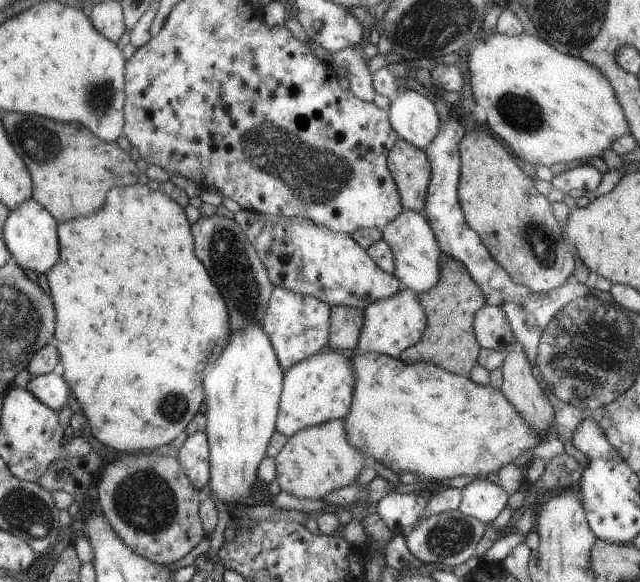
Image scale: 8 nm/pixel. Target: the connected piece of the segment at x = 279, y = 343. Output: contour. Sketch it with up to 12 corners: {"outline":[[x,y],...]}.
{"outline":[[274,287],[262,330],[285,371],[318,353],[328,306]]}

